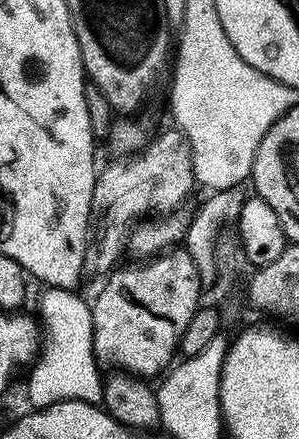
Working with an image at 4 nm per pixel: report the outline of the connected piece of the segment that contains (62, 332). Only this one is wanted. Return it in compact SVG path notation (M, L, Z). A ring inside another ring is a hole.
M47 287L44 292L39 299L38 315L41 320L41 346L30 368L31 376L27 379L30 406L38 409L66 399L98 404L103 398L103 379L101 368L95 362L91 303L65 287Z

